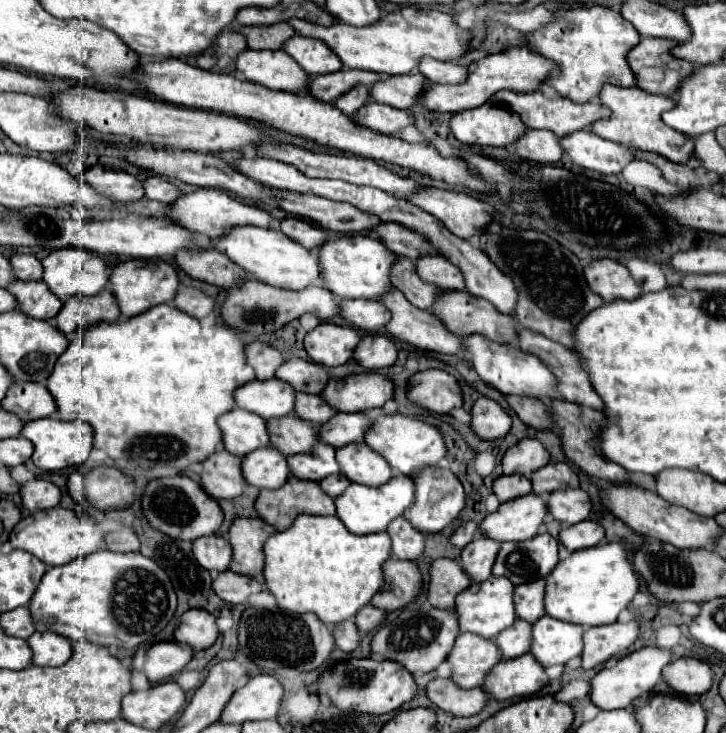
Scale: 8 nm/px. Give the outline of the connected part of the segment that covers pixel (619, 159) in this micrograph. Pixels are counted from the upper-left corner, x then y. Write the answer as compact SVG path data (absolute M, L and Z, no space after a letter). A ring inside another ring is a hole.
M586 129L560 139L560 143L574 165L602 175L616 175L622 171L622 167L636 159L636 151L632 147L606 141Z

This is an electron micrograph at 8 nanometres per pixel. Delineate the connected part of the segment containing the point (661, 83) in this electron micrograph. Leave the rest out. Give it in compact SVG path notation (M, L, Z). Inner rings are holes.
M644 37L640 41L640 45L636 45L628 53L628 63L636 75L640 89L644 89L648 93L672 97L674 91L680 87L680 83L690 77L690 71L694 71L696 65L692 65L692 69L688 69L686 61L672 57L670 51L676 45L678 43L672 39ZM674 59L676 59L676 69L670 67L674 63Z

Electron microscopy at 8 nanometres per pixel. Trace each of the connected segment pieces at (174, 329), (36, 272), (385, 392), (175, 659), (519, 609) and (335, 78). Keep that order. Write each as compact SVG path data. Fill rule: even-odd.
M162 303L144 311L144 315L136 315L130 319L118 319L116 323L96 323L96 327L88 327L84 331L78 331L76 339L70 341L68 349L58 357L54 371L48 377L48 391L54 397L56 403L56 413L58 419L62 421L86 421L92 425L94 429L94 447L102 449L108 453L110 459L118 461L118 459L128 459L132 463L136 463L138 467L150 469L150 467L158 467L158 465L166 465L166 467L174 467L176 471L184 471L188 465L194 463L202 463L204 459L208 459L208 455L212 455L216 451L216 447L222 443L220 439L220 429L216 425L216 419L234 409L234 391L244 385L244 381L252 381L254 379L254 371L252 367L246 363L244 359L244 345L238 339L236 331L232 331L230 327L222 327L222 325L214 325L208 331L202 329L198 319L192 319L190 315L178 311L172 304Z
M12 255L10 265L14 277L22 281L40 281L40 273L44 271L40 269L40 261L34 255Z
M358 373L342 379L330 379L320 397L336 411L366 411L382 407L394 395L390 379L378 373Z
M176 641L154 643L148 649L140 647L132 657L132 669L148 677L150 683L160 683L180 673L192 659L194 649Z
M544 581L518 585L514 589L514 609L516 619L524 619L528 623L536 623L536 619L544 617Z
M342 69L328 75L316 75L310 79L310 95L320 101L334 103L340 95L348 93L356 85L374 85L382 79L380 73L370 71L356 71L356 69Z

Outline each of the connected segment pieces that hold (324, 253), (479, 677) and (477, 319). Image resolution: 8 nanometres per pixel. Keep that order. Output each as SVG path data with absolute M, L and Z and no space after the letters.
M344 235L338 239L328 239L318 249L318 261L322 267L322 281L328 291L340 299L376 299L382 297L392 283L388 281L390 267L396 255L390 253L384 243L366 235Z
M458 635L454 649L446 657L446 661L452 665L452 681L458 687L472 689L480 687L486 673L502 661L500 651L492 639L480 639L476 635Z
M442 291L440 297L436 297L436 303L432 305L432 315L436 319L440 319L444 323L444 327L458 335L458 337L466 337L466 335L472 335L472 333L480 333L492 341L504 341L504 343L514 343L518 339L518 333L516 333L516 319L512 315L502 315L498 313L488 301L484 299L478 299L466 291Z

